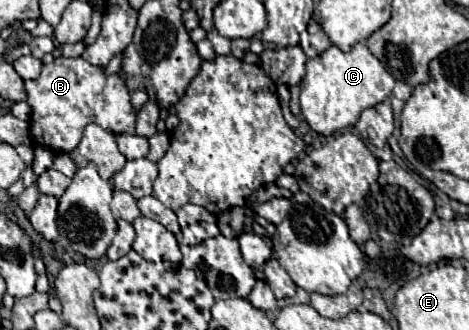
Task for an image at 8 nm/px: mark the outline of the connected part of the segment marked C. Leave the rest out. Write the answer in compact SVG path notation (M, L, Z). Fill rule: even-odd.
M365 44L353 46L351 52L341 52L337 46L327 48L323 54L307 60L307 74L301 80L301 114L311 130L323 136L353 126L359 120L361 110L375 106L389 98L395 80L381 66L381 62L369 52Z

